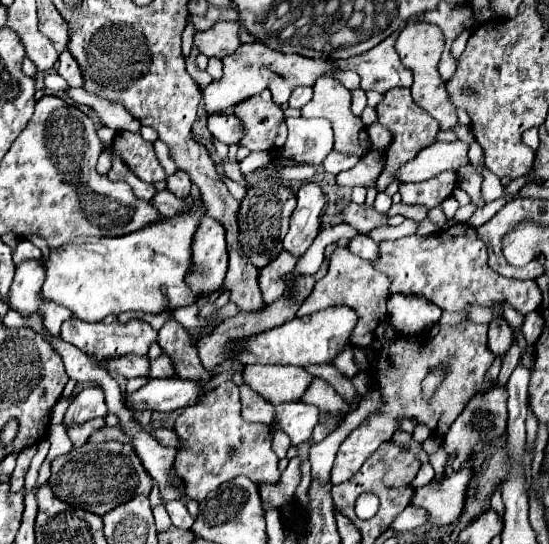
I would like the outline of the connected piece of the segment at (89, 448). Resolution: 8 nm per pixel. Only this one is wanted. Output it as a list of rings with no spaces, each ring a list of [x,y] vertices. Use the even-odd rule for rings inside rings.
[[[107,441],[99,445],[81,445],[77,449],[71,449],[67,455],[57,457],[51,463],[51,477],[47,485],[57,499],[95,515],[105,515],[107,511],[127,503],[137,495],[149,495],[153,477],[145,471],[131,445]]]

